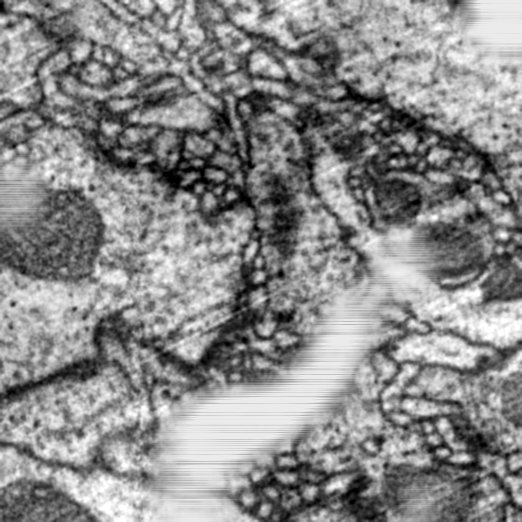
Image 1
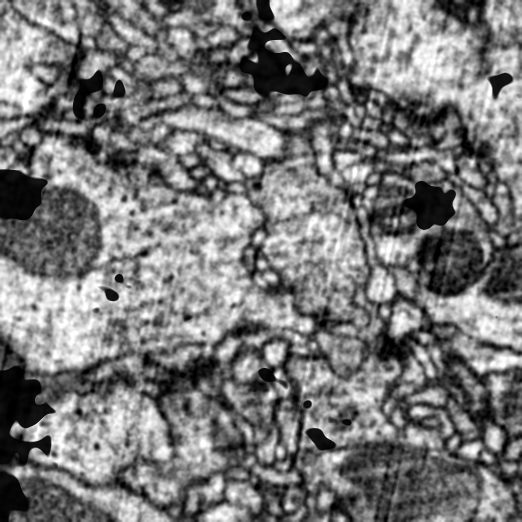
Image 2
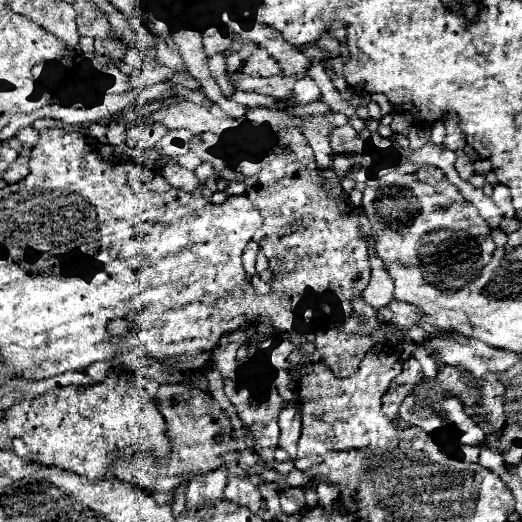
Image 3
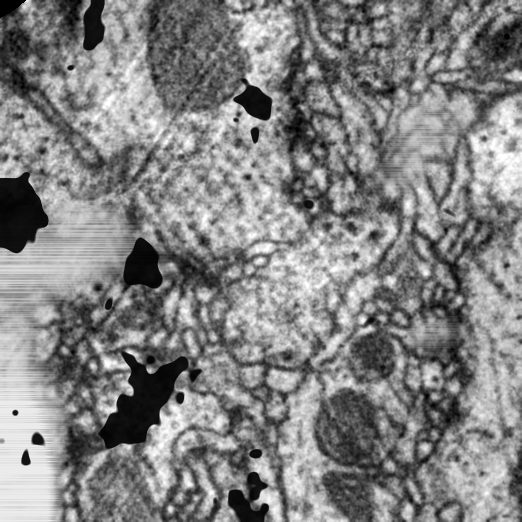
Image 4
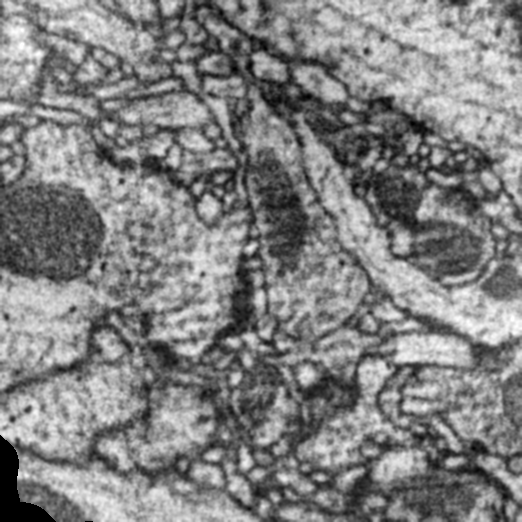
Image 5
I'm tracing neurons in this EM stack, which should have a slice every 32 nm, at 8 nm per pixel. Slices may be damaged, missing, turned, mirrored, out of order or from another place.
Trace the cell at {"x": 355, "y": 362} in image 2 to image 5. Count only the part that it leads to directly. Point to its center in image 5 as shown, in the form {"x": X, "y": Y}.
{"x": 340, "y": 352}

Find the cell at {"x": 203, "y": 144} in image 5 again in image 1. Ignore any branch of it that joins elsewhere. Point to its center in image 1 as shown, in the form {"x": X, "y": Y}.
{"x": 197, "y": 145}

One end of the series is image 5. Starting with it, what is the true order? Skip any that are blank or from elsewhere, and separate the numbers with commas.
5, 1, 4, 3, 2

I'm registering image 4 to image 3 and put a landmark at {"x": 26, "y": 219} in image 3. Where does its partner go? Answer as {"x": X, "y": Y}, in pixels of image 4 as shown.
{"x": 197, "y": 31}

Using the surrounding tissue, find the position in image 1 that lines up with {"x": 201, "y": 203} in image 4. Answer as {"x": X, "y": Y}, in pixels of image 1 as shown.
{"x": 183, "y": 290}

